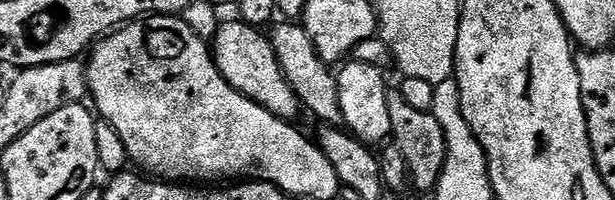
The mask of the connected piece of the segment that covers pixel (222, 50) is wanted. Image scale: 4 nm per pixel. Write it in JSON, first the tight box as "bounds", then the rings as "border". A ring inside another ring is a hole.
{"bounds":[211,21,299,121],"border":[[[240,21],[222,22],[211,40],[211,50],[219,73],[240,95],[246,95],[259,106],[266,107],[280,119],[293,121],[299,112],[299,104],[288,81],[283,77],[283,69],[279,69],[279,61],[268,34]]]}

